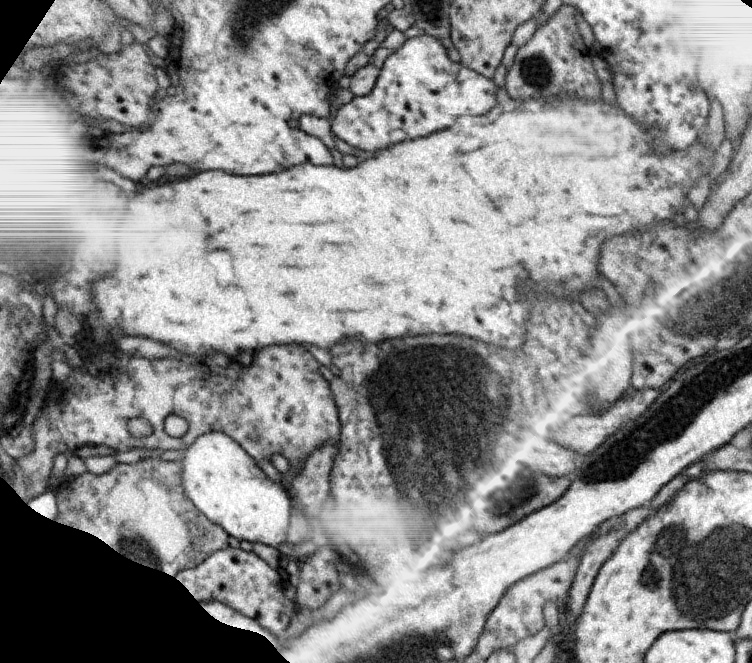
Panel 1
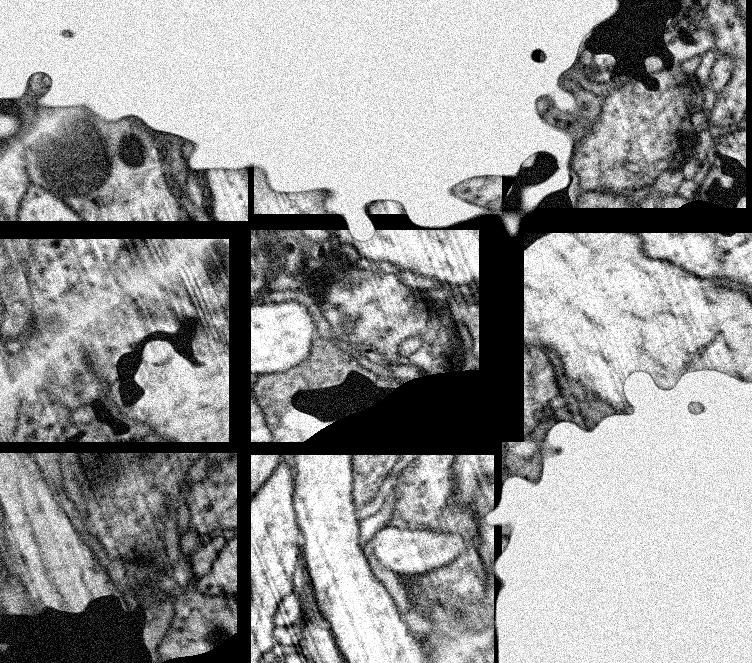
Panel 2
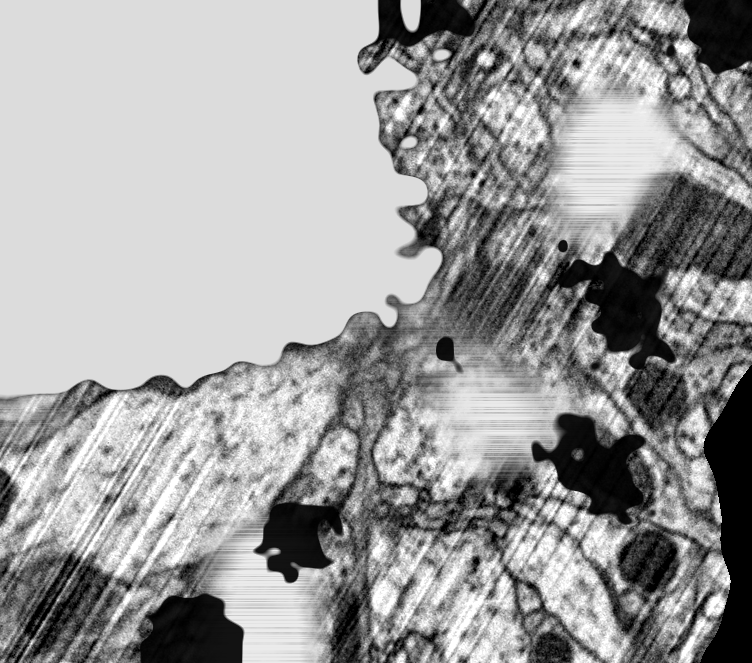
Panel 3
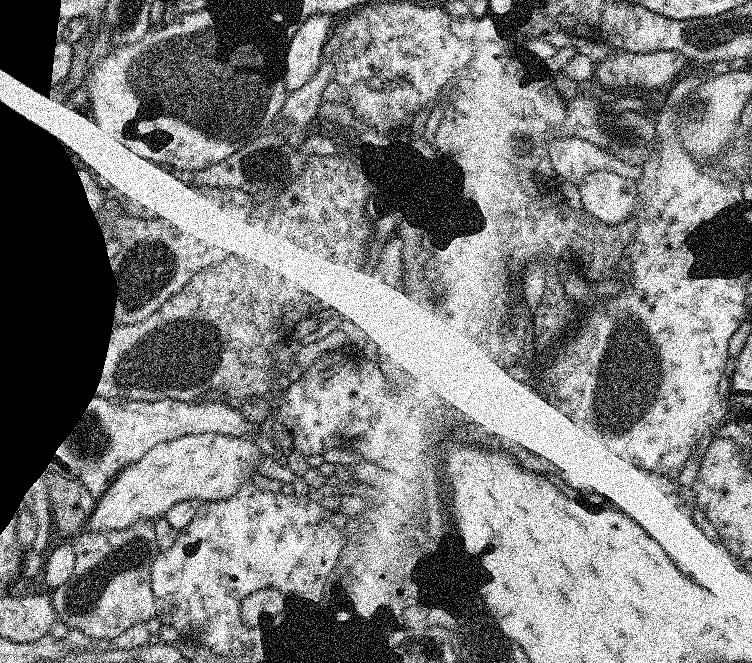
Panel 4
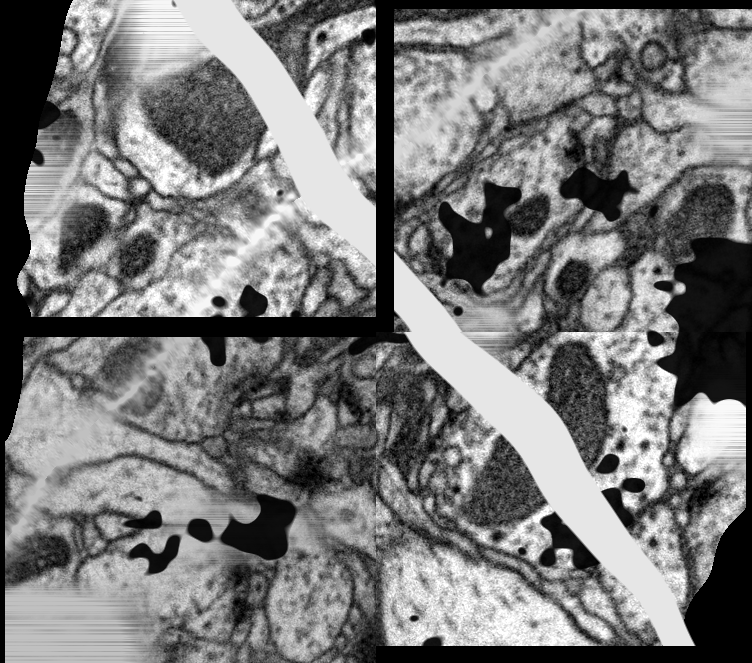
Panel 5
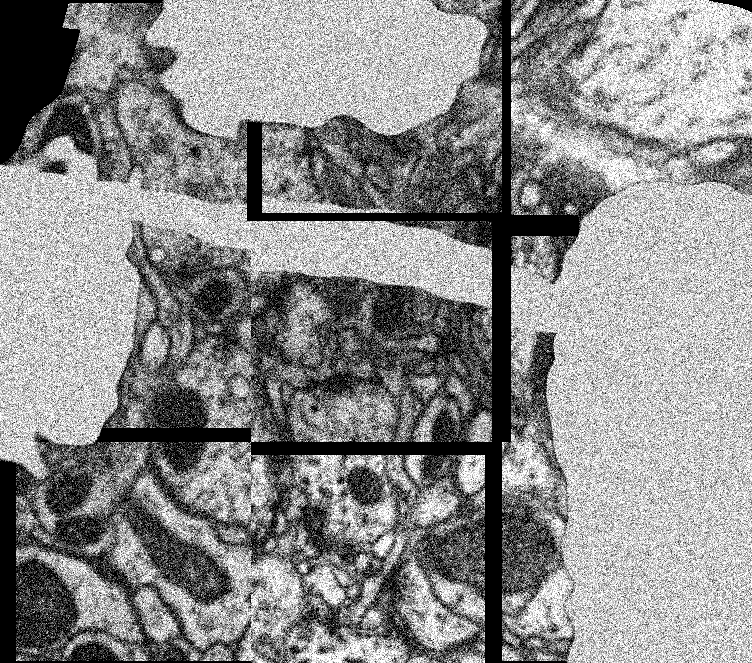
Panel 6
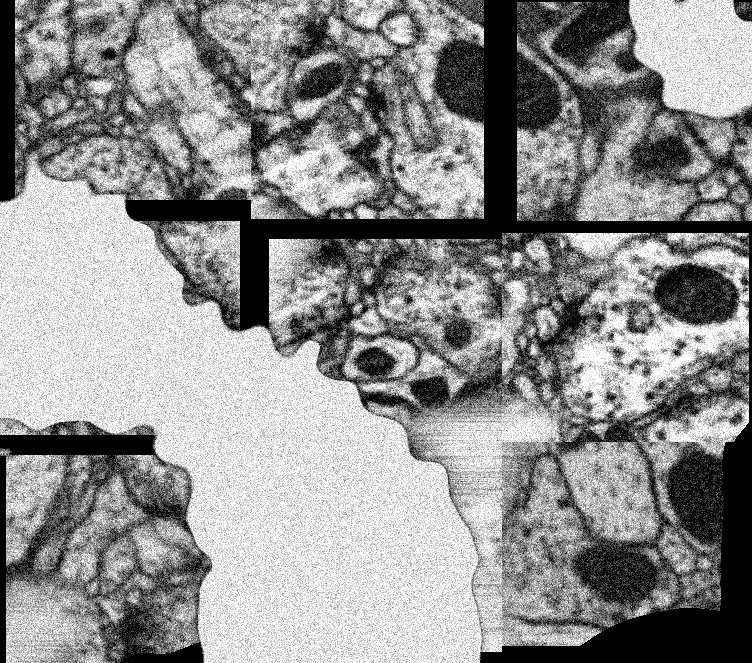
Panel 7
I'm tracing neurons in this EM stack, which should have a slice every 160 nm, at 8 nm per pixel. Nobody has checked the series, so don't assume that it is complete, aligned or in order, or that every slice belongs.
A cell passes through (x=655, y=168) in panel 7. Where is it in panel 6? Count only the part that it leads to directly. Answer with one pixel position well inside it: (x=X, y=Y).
(x=160, y=623)

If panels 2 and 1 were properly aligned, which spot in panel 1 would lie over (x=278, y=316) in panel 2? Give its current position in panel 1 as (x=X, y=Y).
(x=233, y=463)

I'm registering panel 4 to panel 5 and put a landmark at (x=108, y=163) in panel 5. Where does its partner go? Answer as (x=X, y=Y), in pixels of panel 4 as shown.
(x=102, y=185)

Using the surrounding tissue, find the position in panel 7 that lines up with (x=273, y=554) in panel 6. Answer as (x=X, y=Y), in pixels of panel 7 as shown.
(x=540, y=256)

